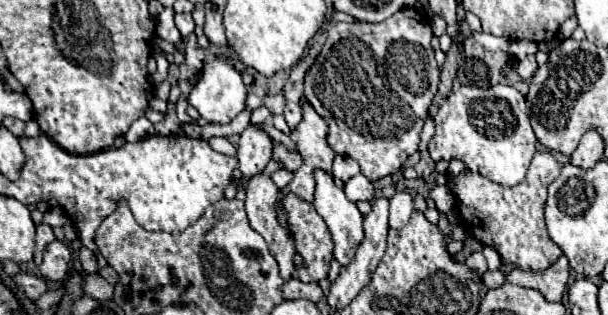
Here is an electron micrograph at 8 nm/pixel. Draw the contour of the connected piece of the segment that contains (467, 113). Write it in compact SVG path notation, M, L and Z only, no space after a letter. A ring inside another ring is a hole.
M457 86L435 114L435 124L435 136L427 146L429 156L435 162L449 162L457 158L471 172L477 172L503 186L519 184L525 178L525 172L537 150L537 138L527 116L525 96L513 86Z

